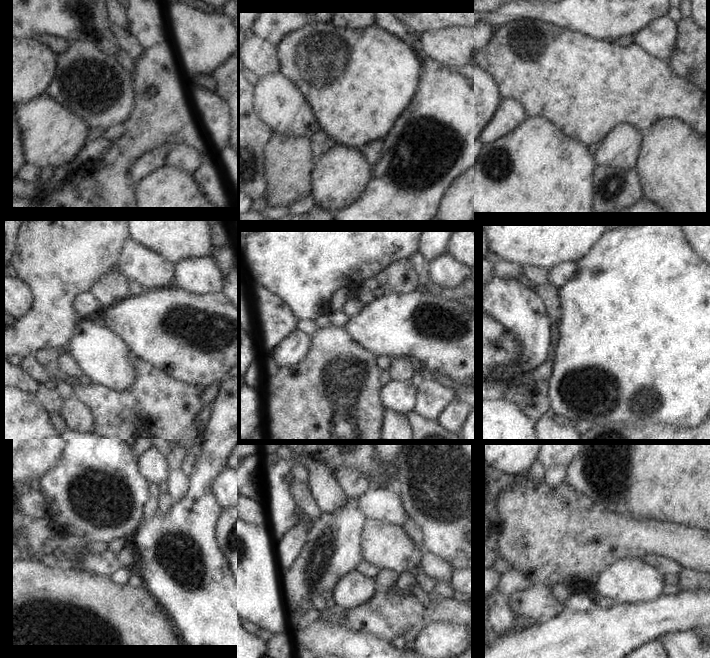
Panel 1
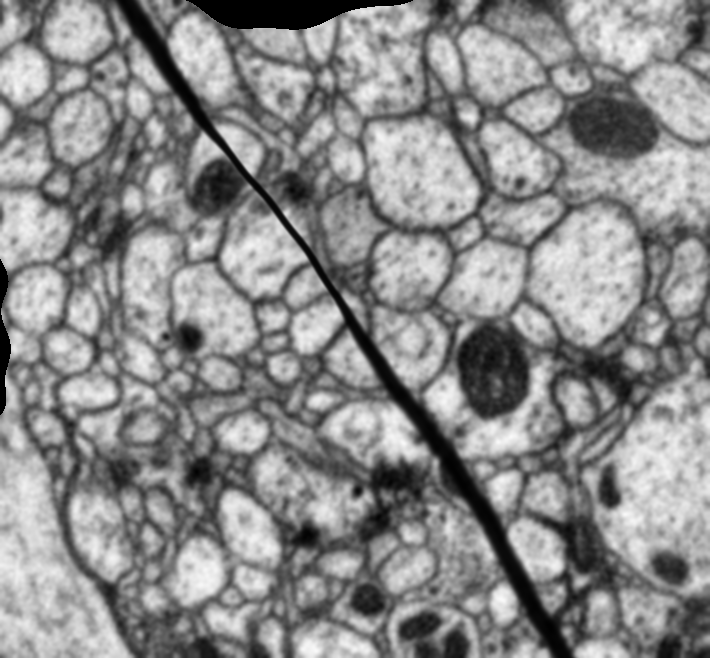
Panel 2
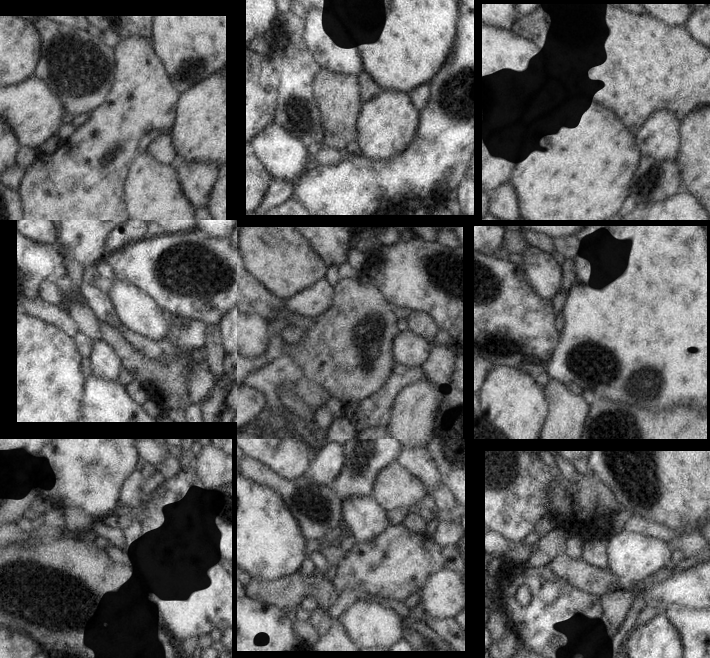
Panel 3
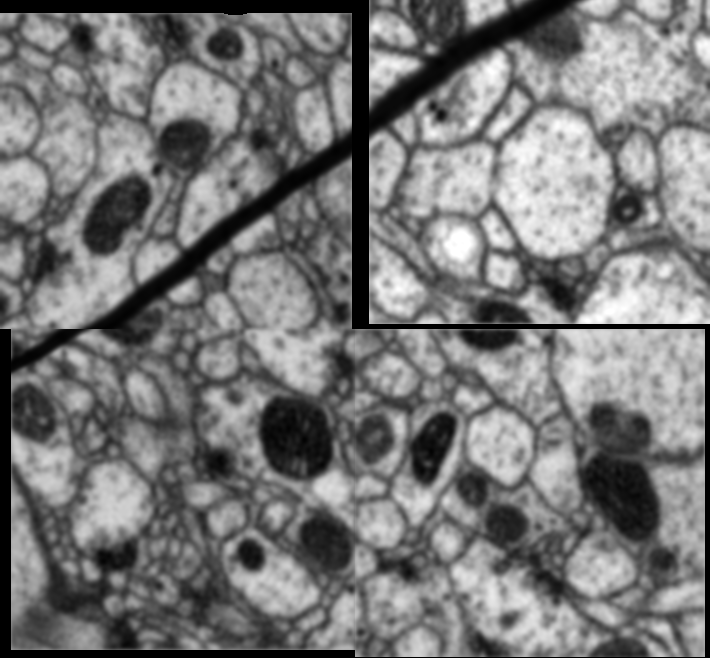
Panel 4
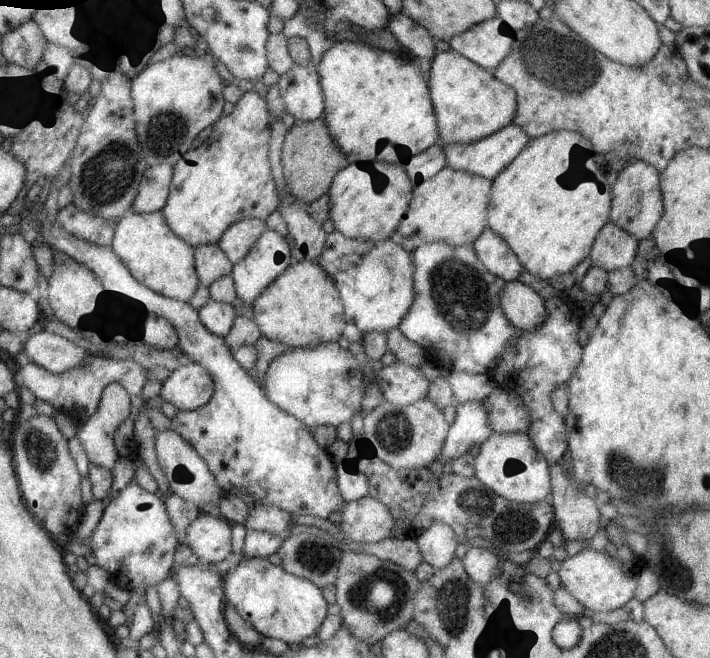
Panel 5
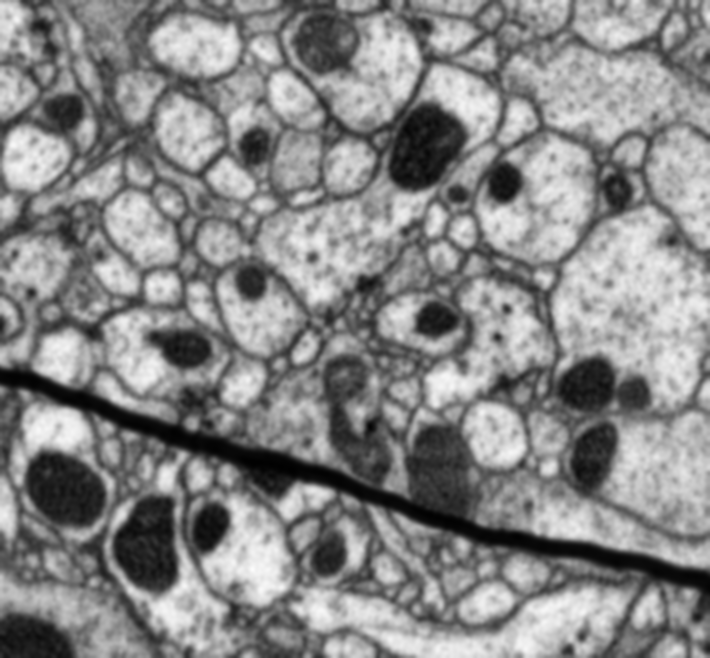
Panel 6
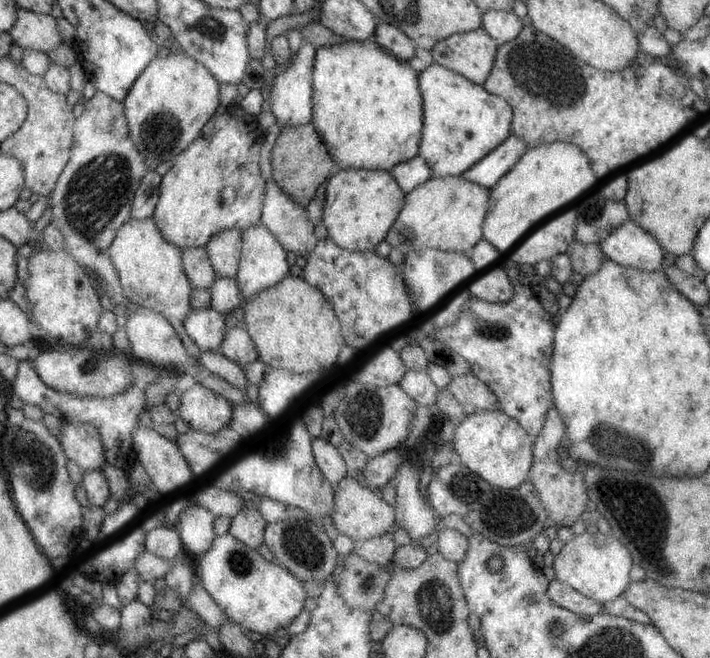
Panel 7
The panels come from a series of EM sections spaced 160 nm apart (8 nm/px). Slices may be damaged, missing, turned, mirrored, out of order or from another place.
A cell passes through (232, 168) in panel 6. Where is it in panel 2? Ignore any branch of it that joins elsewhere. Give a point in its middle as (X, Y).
(311, 329)

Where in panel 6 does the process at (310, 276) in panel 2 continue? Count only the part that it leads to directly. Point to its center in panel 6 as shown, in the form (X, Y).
(217, 242)

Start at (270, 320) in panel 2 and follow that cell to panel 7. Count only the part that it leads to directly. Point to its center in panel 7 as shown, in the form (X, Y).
(197, 268)

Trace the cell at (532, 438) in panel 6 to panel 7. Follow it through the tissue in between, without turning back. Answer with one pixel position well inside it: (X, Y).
(563, 494)

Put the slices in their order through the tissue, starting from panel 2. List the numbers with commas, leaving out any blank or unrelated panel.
2, 5, 7, 4, 3, 1, 6

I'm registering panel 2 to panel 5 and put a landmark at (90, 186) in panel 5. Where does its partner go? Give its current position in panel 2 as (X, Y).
(150, 226)

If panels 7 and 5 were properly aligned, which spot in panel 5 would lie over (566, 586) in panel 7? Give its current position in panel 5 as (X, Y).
(576, 595)

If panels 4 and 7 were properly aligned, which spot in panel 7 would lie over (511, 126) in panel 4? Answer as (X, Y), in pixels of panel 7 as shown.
(504, 165)

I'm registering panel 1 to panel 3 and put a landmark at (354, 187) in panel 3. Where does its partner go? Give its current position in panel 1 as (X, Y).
(306, 251)

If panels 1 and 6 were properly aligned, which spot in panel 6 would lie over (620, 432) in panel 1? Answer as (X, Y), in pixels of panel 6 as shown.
(612, 437)

